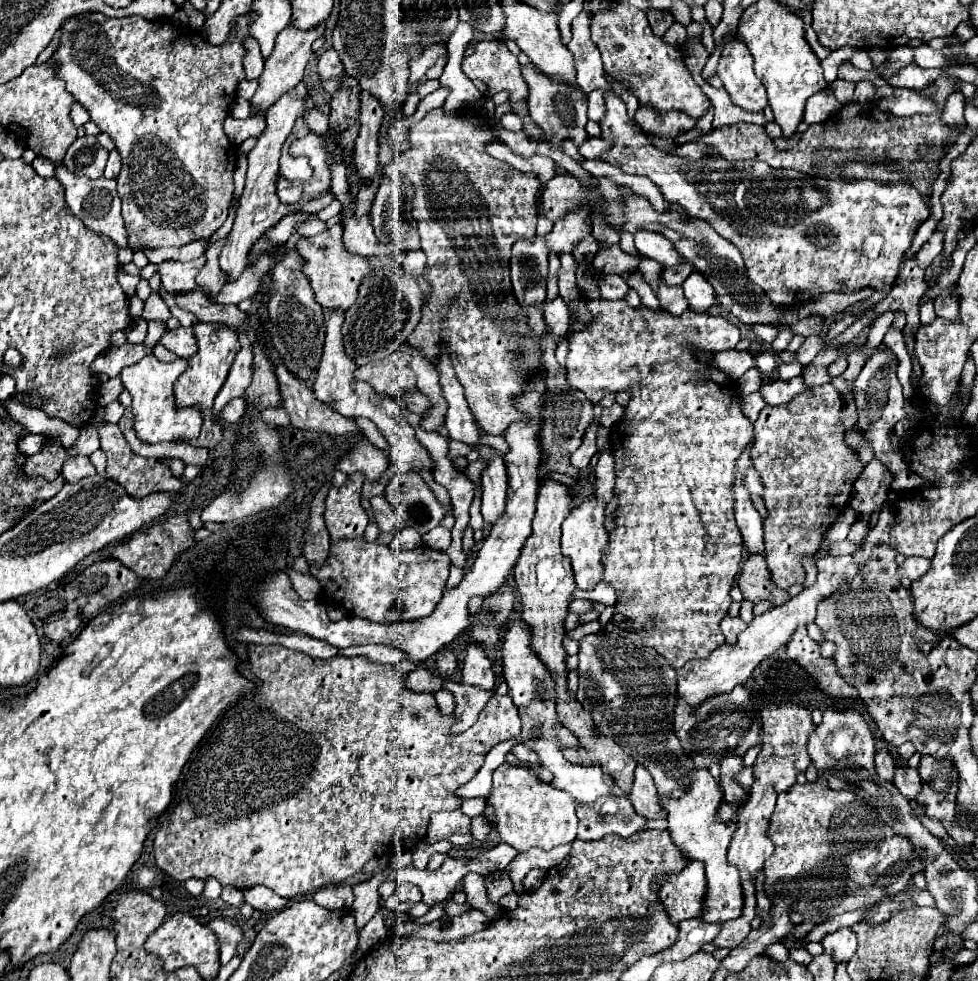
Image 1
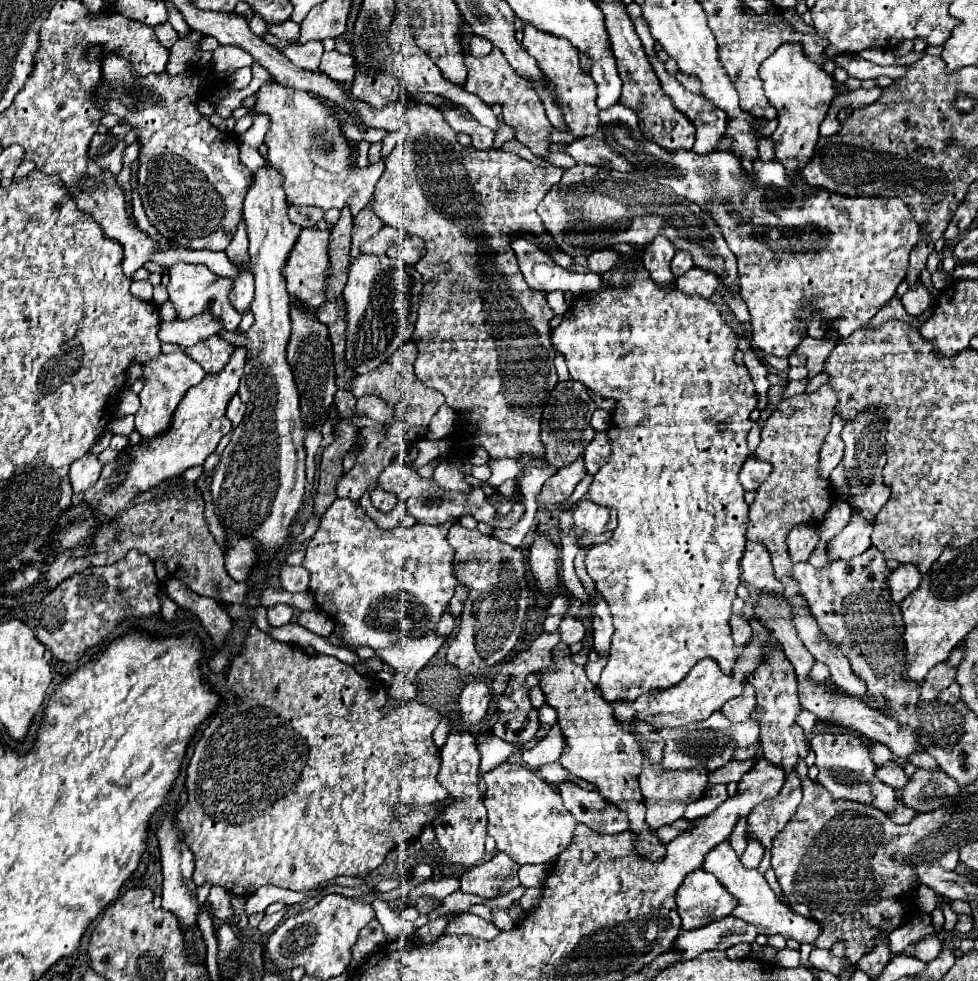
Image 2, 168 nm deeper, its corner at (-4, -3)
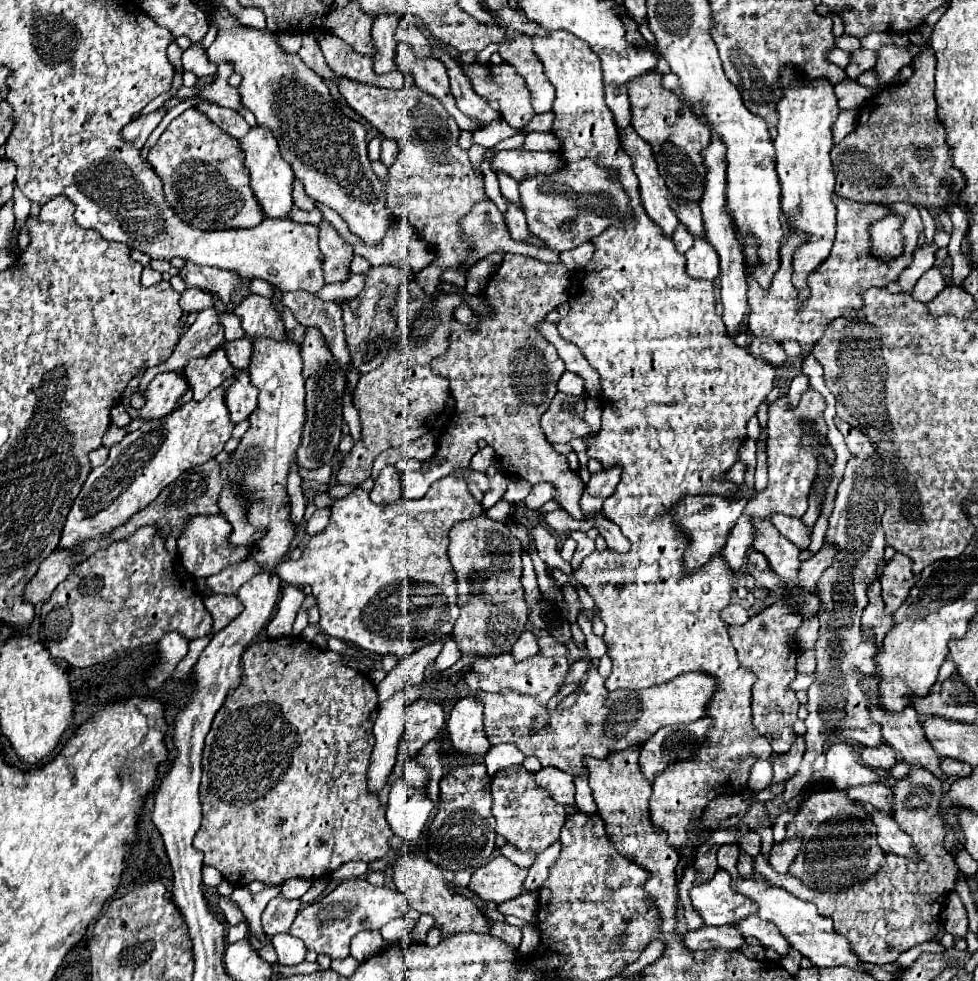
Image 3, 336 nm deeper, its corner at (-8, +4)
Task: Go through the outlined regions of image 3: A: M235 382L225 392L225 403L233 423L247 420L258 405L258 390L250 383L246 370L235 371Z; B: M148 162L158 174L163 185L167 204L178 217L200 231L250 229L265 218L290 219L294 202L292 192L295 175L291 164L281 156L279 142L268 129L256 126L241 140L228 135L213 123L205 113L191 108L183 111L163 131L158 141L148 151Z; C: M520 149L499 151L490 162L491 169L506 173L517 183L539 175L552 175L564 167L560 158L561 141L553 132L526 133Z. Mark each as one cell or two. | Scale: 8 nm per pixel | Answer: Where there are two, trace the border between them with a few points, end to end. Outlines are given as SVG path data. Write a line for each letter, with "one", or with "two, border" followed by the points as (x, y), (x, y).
A: one
B: two, border (238, 140), (237, 144), (243, 152), (243, 164), (249, 174), (250, 189), (265, 217)
C: two, border (522, 148), (528, 150), (551, 150), (559, 154)

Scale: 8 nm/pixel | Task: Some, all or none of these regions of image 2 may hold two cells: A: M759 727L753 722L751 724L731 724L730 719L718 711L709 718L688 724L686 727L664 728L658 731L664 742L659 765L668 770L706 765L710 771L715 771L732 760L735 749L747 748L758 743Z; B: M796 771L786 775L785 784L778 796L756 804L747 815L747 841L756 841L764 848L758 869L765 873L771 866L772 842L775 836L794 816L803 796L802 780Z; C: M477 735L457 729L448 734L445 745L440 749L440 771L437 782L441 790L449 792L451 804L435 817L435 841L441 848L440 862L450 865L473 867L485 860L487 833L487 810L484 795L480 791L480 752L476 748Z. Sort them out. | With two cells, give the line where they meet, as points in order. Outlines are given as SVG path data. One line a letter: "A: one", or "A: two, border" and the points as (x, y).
A: one
B: one
C: one

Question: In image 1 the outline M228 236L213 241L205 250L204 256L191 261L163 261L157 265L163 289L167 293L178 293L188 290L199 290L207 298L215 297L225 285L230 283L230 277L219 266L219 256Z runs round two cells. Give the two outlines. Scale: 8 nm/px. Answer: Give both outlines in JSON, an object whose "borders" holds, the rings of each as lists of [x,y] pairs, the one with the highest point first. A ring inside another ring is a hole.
{"borders":[[[[228,236],[213,241],[209,248],[205,250],[203,268],[196,275],[195,281],[199,292],[203,292],[207,298],[215,297],[225,285],[230,283],[230,277],[219,266],[219,256],[225,244],[227,244]]],[[[205,256],[191,259],[191,261],[163,261],[157,265],[163,289],[167,293],[178,293],[188,290],[198,290],[195,278],[203,268]]]]}

